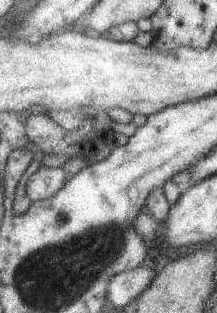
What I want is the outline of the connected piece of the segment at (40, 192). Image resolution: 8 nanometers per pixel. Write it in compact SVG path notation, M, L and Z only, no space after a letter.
M42 166L27 180L27 192L33 202L55 196L69 180L66 171Z

